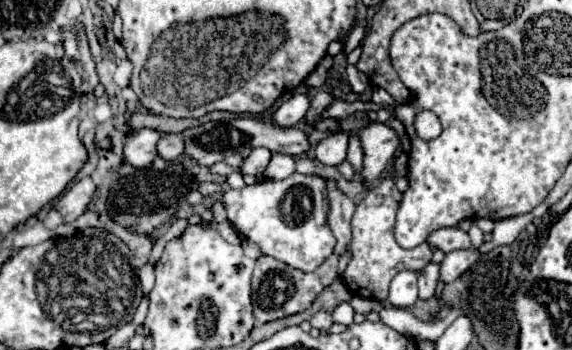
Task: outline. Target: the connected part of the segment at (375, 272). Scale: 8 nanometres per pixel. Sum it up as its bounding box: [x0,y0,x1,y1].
[342,180,432,302]

